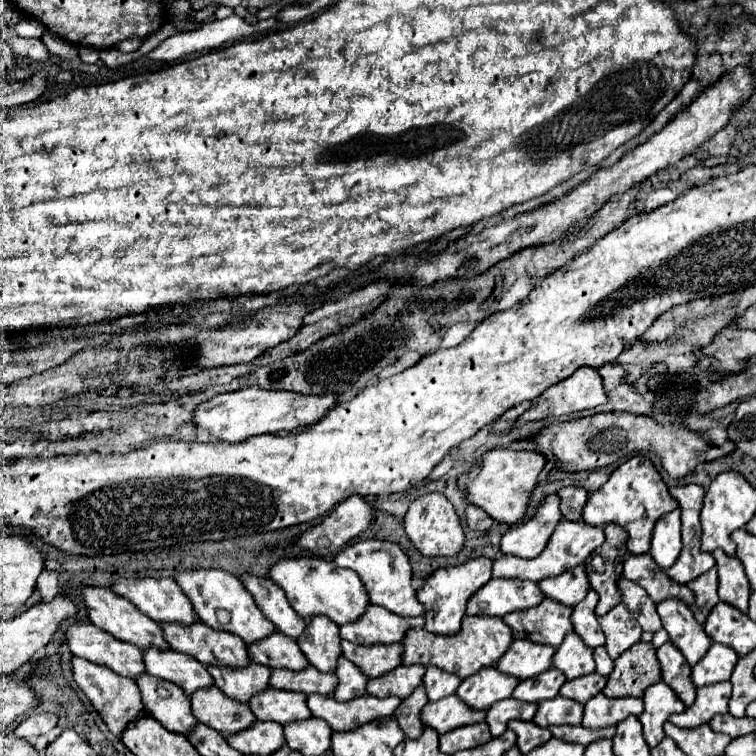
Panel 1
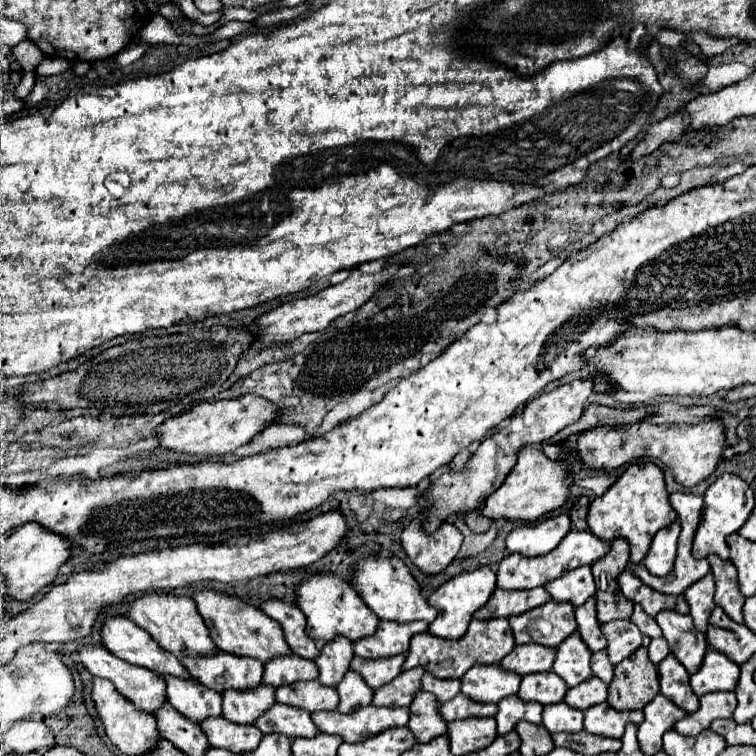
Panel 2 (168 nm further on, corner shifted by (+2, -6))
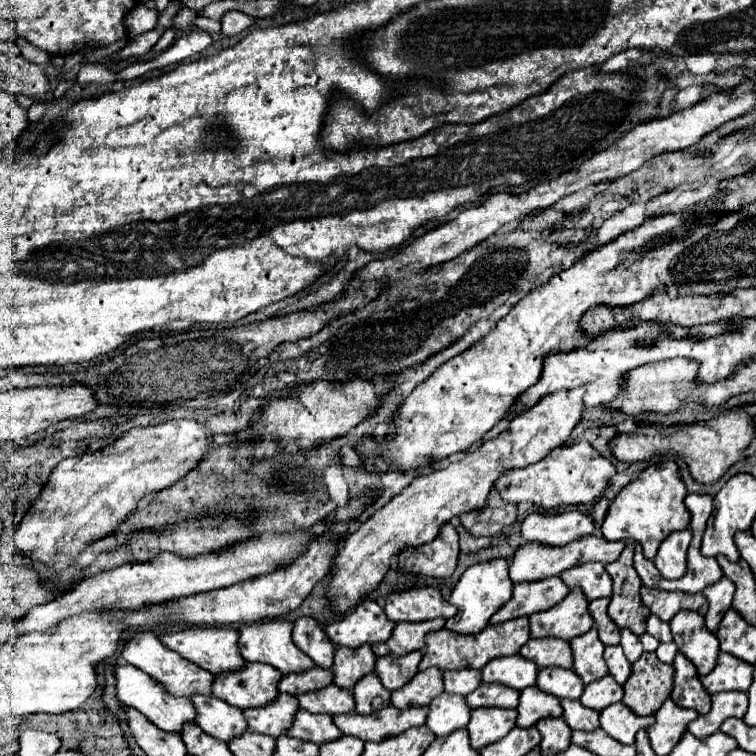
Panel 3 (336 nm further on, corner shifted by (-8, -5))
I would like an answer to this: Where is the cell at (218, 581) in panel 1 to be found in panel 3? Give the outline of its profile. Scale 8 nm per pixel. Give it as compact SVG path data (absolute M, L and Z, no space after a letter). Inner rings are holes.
M268 621L240 629L240 653L248 663L268 663L282 675L302 673L314 667L314 661L292 641L292 623Z

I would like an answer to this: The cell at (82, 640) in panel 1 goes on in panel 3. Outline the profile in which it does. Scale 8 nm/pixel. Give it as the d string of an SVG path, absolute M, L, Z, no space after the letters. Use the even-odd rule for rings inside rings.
M118 665L116 667L116 681L118 681L118 699L126 707L138 709L158 729L168 731L168 733L182 733L182 727L186 723L194 723L196 709L192 709L192 701L188 697L166 695L164 687L160 683L156 683L152 677L144 675L144 671L140 671L132 665Z

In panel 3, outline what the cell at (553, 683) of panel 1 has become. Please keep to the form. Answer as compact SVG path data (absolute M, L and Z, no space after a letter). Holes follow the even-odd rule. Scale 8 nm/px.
M544 667L538 673L536 685L560 699L580 699L584 691L584 683L578 679L578 675L572 669L562 669L562 667Z

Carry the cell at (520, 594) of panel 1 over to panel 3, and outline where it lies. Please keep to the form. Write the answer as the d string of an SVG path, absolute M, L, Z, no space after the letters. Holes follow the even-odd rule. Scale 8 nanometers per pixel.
M548 577L548 579L540 579L534 583L520 583L514 585L514 595L512 599L492 615L490 623L498 625L516 617L524 617L524 615L532 615L538 611L546 611L548 607L554 607L556 603L560 603L564 599L564 595L568 595L570 587L566 583L562 583L560 577Z

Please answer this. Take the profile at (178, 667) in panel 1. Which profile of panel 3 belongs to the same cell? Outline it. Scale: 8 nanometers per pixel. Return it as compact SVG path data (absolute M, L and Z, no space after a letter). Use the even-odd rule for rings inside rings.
M194 695L192 701L194 701L194 707L198 711L196 723L208 735L228 743L230 739L248 731L248 723L244 723L242 711L236 709L236 707L230 707L222 699Z

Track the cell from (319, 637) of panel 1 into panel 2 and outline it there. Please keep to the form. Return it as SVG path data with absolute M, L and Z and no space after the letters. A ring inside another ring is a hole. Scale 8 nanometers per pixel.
M338 636L338 640L330 640L330 644L324 644L318 658L314 660L320 670L318 680L324 686L338 686L350 668L352 656L352 642L342 636Z

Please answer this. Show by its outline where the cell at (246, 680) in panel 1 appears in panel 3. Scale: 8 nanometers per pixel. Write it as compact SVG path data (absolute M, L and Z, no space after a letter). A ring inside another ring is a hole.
M280 693L280 697L266 707L246 709L244 717L248 721L250 731L270 737L280 737L282 733L286 735L286 729L292 725L296 709L300 709L296 697L288 693Z

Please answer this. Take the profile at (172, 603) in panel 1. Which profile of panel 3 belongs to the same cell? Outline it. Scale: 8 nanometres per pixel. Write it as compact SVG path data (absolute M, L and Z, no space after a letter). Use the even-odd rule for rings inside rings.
M192 625L186 627L182 631L174 631L174 633L160 633L158 635L160 641L170 647L172 651L178 651L184 659L200 665L202 669L220 675L220 673L228 673L228 671L238 671L246 665L246 661L242 659L240 651L238 651L238 631L232 627L204 627L204 625Z

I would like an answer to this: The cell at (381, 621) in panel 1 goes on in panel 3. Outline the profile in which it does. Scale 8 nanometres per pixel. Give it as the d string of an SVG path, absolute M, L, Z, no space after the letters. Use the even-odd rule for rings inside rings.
M442 617L430 619L430 621L420 621L420 623L398 623L392 633L392 639L388 639L388 643L374 645L372 649L378 657L382 657L382 655L398 655L400 657L400 655L424 649L426 635L430 631L442 629L444 623L446 623L446 619L442 619Z

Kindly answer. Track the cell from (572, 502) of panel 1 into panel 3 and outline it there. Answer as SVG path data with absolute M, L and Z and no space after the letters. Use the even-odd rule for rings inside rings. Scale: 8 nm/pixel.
M600 499L600 501L592 507L592 511L590 511L590 517L596 521L596 525L598 525L598 527L602 525L602 521L604 521L604 517L606 517L608 505L610 505L610 501L608 501L608 499Z

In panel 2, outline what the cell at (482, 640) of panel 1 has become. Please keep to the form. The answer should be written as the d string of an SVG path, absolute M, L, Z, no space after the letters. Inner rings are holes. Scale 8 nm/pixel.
M506 618L486 622L472 620L468 632L458 640L442 640L428 632L414 636L410 640L410 652L406 656L406 662L402 664L402 670L422 666L424 670L430 670L436 678L462 678L476 664L498 664L506 654L514 650L514 646L514 634Z

